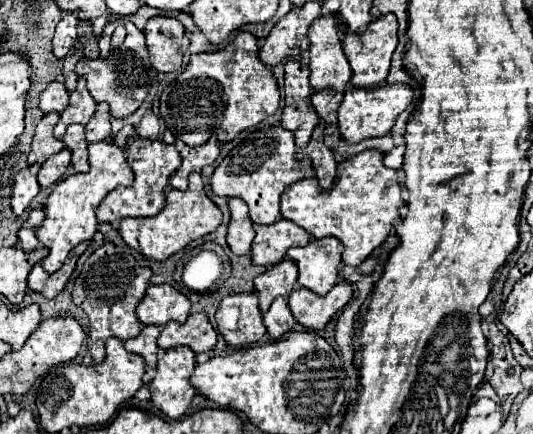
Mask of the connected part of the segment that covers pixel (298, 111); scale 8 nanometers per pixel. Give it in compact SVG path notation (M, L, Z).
M301 61L285 63L285 109L281 115L281 127L295 135L297 147L305 147L319 121L311 105L309 67Z

